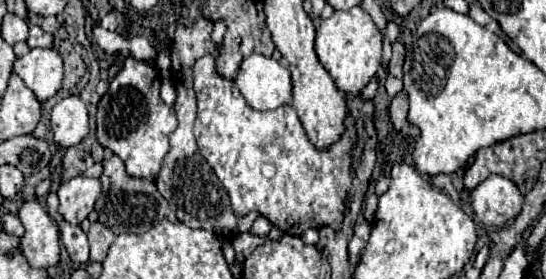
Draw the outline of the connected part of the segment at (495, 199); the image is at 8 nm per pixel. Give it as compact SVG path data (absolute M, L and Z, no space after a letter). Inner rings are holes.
M491 175L471 191L471 203L477 219L485 227L503 227L519 215L523 195L513 181L501 175Z

